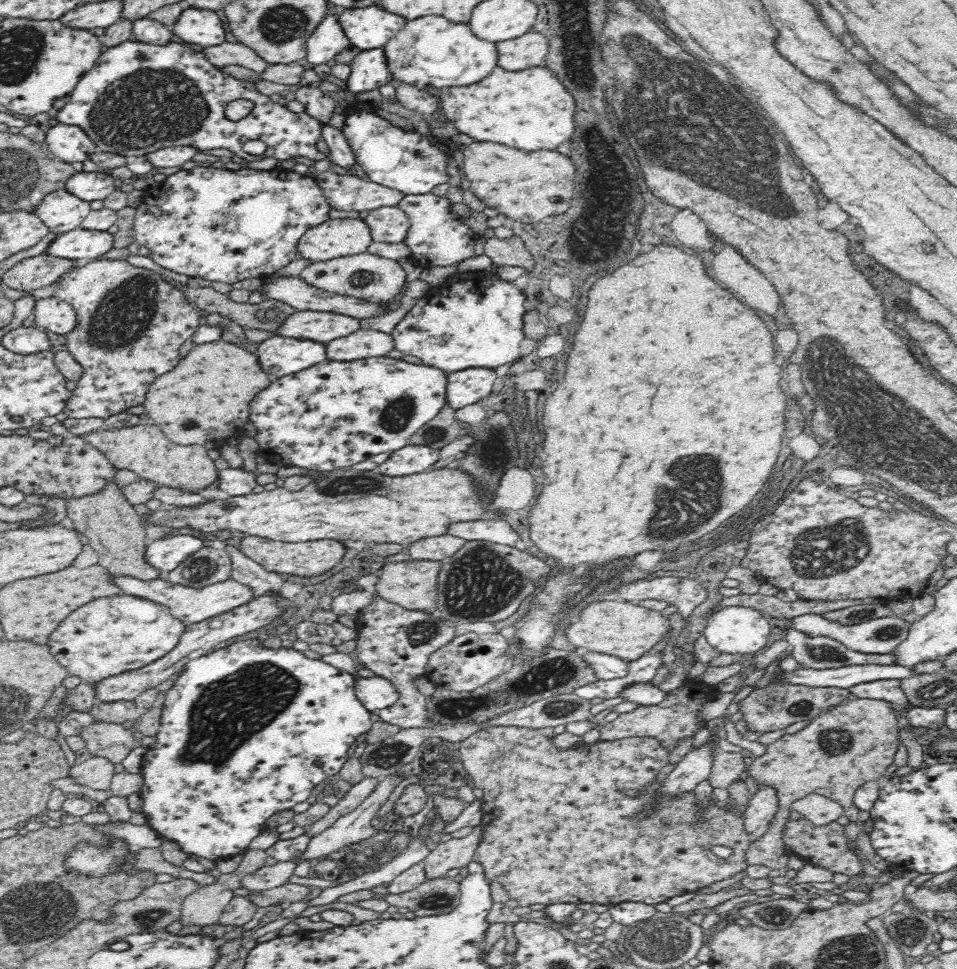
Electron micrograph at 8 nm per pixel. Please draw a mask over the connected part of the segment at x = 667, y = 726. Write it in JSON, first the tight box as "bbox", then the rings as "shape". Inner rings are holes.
{"bbox":[600,684,714,750],"shape":[[[684,684],[671,692],[668,692],[666,698],[656,704],[656,706],[643,706],[636,708],[634,712],[620,715],[612,722],[603,722],[600,731],[600,740],[613,741],[614,739],[623,739],[626,737],[652,737],[660,740],[660,743],[672,750],[679,738],[684,736],[694,736],[698,728],[703,726],[704,720],[697,717],[700,707],[708,700],[714,697],[712,686],[702,684]]]}

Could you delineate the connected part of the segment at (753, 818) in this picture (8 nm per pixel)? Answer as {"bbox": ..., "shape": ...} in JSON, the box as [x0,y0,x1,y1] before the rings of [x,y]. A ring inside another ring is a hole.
{"bbox":[743,786,779,843],"shape":[[[763,786],[744,808],[743,825],[750,836],[750,843],[764,836],[768,824],[772,822],[779,810],[779,800],[775,790],[769,786]]]}

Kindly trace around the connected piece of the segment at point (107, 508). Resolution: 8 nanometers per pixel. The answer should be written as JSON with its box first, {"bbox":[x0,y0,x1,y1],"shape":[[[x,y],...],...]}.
{"bbox":[67,481,161,582],"shape":[[[108,481],[100,490],[89,495],[67,499],[67,516],[74,523],[74,529],[84,534],[90,546],[98,555],[97,563],[108,569],[114,576],[134,577],[144,582],[160,579],[161,570],[146,561],[145,528],[139,521],[139,515],[128,502],[122,489],[115,481]]]}

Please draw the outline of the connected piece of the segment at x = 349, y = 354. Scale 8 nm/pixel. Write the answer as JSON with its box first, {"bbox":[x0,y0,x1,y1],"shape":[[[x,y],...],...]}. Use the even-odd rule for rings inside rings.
{"bbox":[325,330,394,362],"shape":[[[360,330],[348,336],[331,340],[325,345],[325,356],[330,360],[352,362],[368,358],[388,356],[394,350],[392,335],[376,330]]]}

